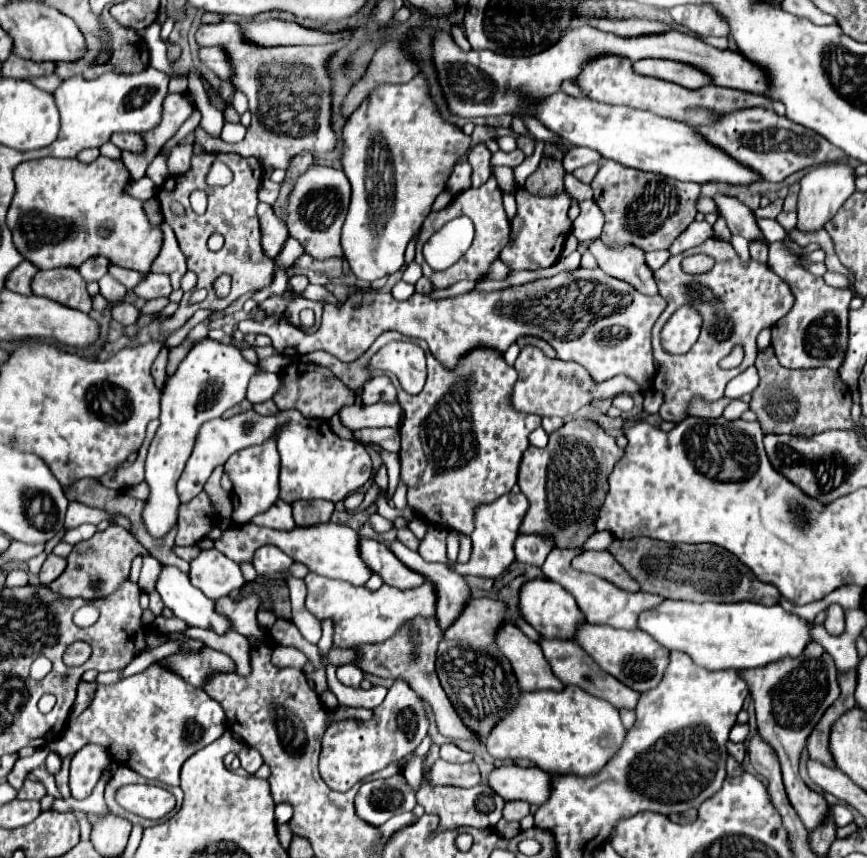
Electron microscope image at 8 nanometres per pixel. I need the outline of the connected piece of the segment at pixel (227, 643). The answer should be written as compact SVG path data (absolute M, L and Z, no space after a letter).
M189 628L189 630L185 630L185 634L195 640L199 638L201 642L205 642L205 646L227 652L227 656L231 656L235 660L237 674L247 676L251 672L251 668L249 668L249 642L241 634L229 632L229 634L219 636L211 630L201 630L201 628Z

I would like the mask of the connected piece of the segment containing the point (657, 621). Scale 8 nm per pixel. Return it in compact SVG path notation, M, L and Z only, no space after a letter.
M665 600L659 606L639 614L637 628L647 632L667 650L679 650L705 670L721 668L759 668L785 656L799 656L809 642L809 626L803 618L785 612L781 606L761 606L757 602L683 602Z

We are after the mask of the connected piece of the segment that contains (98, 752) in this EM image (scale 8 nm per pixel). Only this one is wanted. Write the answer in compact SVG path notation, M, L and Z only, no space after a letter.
M87 744L71 760L71 794L85 798L95 788L103 770L111 764L109 752L99 744Z

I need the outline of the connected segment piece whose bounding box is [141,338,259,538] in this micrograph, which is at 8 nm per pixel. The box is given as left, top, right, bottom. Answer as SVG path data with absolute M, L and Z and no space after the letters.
M203 338L191 348L177 372L167 378L165 390L161 394L161 426L149 446L145 460L145 482L149 486L149 496L145 500L141 520L149 536L165 538L177 524L177 510L181 502L175 492L175 484L185 468L187 458L191 456L199 426L239 404L245 398L247 384L255 372L259 372L259 368L247 362L237 346Z

